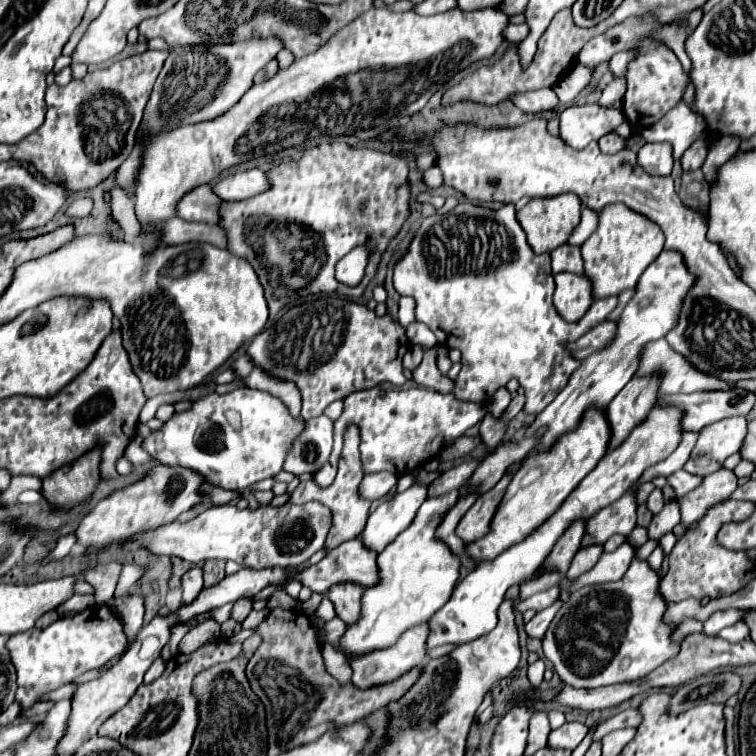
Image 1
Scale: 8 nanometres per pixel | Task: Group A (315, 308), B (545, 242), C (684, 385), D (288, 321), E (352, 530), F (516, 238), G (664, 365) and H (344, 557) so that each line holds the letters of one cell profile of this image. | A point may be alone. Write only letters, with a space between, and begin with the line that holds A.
A D
B
C G
E
F
H

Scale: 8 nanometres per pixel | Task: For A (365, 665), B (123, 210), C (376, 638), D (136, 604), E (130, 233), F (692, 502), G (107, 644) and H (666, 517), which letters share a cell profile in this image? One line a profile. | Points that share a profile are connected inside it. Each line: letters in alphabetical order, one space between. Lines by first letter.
A
B E
C
D
F
G
H

